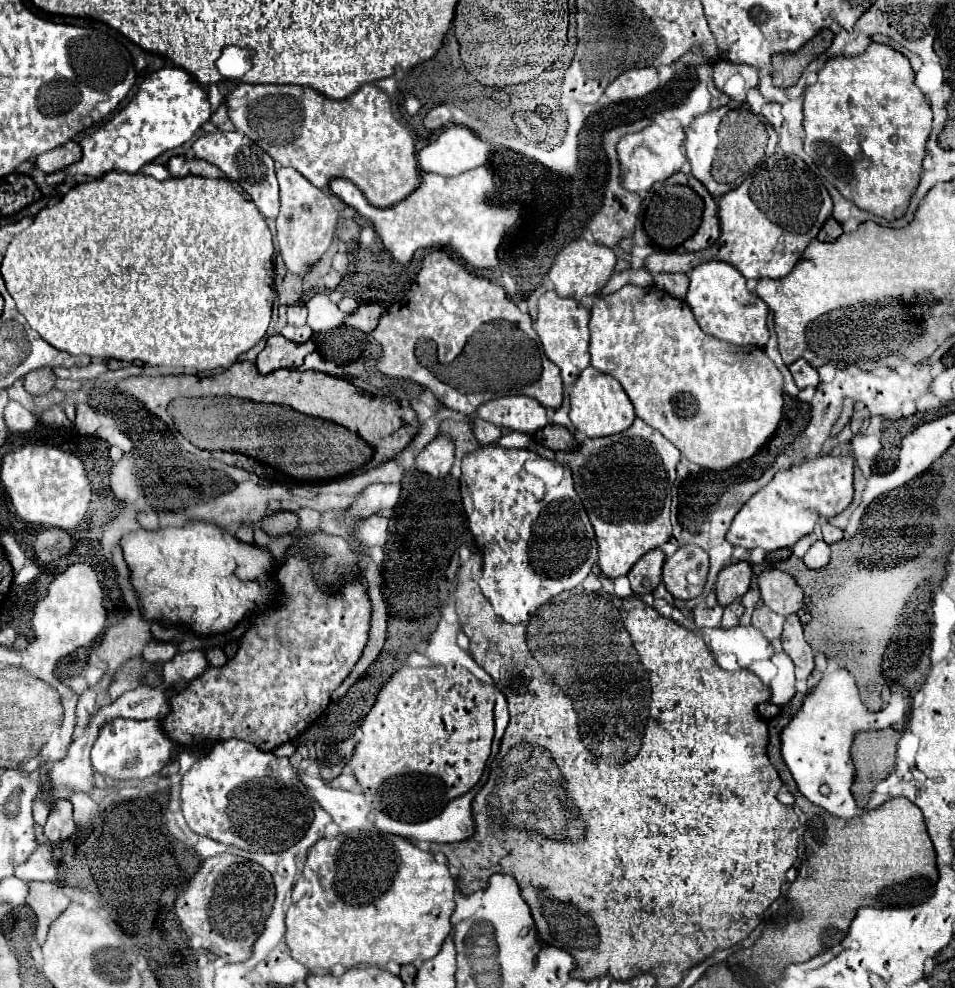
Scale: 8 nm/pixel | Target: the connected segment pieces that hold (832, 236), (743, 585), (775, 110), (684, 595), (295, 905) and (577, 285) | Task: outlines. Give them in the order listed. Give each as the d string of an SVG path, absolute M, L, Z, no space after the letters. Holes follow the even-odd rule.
M829 217L829 219L825 221L825 225L823 225L823 229L819 231L817 239L819 239L819 241L835 241L835 239L839 237L839 233L843 233L841 225L839 225L833 217Z
M745 561L723 567L723 571L719 571L719 579L715 585L717 603L721 607L727 607L733 601L739 601L743 597L743 593L749 589L751 577L753 577L751 565Z
M765 103L761 113L763 113L763 117L765 117L775 129L781 127L781 123L783 123L783 113L781 113L781 105L779 105L779 103Z
M685 545L685 547L679 547L675 555L671 555L665 561L663 583L675 599L693 599L701 595L705 587L707 571L709 571L707 553L697 545ZM689 573L697 573L699 583L691 583L687 579Z
M351 831L339 833L335 839L319 839L307 853L303 875L293 885L291 905L287 909L287 945L301 965L309 971L331 969L335 965L379 965L395 961L421 963L437 955L443 939L451 931L451 913L455 881L445 863L437 863L429 851L421 851L417 845L401 835L385 831Z
M579 237L561 249L561 253L557 255L557 259L547 275L549 275L555 291L561 297L573 297L575 301L581 301L585 297L597 295L605 287L605 283L609 281L609 277L613 273L615 263L617 263L617 257L611 247L601 245L601 243L589 243L583 237Z

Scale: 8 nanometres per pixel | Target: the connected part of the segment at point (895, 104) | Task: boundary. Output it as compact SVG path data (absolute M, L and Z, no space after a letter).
M871 43L867 47L867 51L863 55L855 55L855 57L833 57L829 59L825 65L823 65L823 71L819 73L819 83L817 87L809 87L809 91L803 95L805 103L803 103L803 127L805 127L805 153L813 157L815 165L819 167L821 175L833 185L837 187L837 191L845 197L845 199L851 199L857 207L869 211L869 213L875 213L887 221L891 219L899 219L907 205L909 205L909 199L919 183L919 175L921 175L921 161L925 157L925 141L927 141L927 135L931 133L931 119L933 119L933 113L931 113L931 107L929 103L925 101L925 95L921 93L921 89L913 83L913 71L911 71L911 65L907 61L905 55L901 55L899 51L895 51L893 47L889 45L881 45L881 43Z

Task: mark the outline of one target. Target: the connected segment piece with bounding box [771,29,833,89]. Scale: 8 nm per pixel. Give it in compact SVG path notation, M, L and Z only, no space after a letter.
M821 29L811 41L807 41L801 49L793 51L793 53L779 53L773 55L773 83L775 87L791 87L797 83L797 79L801 77L801 71L825 49L831 47L833 41L833 33L829 29Z

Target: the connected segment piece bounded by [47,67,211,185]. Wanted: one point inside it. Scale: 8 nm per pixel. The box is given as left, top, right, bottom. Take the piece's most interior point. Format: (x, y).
(169, 107)

